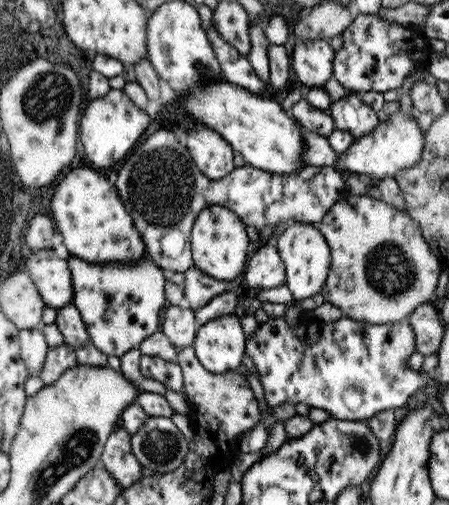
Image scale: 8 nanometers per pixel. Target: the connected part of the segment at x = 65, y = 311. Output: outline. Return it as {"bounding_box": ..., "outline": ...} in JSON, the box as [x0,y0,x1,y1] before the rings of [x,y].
{"bounding_box":[53,303,89,350],"outline":[[[70,303],[55,311],[53,323],[63,336],[63,342],[73,350],[79,349],[89,338],[78,309]]]}

